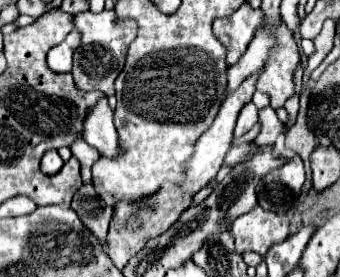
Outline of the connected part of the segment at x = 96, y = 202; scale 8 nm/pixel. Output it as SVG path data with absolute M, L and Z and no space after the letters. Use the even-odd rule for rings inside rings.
M82 185L72 199L72 209L78 213L84 227L98 239L98 245L102 247L102 251L108 251L106 235L114 213L112 207L104 205L104 201L96 197L96 191L92 185Z

